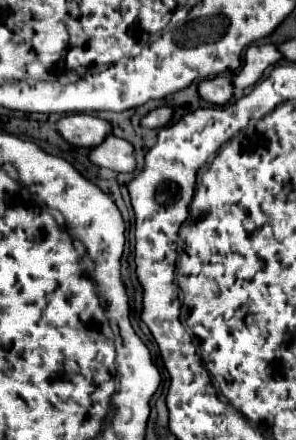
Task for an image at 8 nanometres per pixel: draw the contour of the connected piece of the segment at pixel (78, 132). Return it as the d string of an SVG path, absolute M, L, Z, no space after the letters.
M66 115L56 123L56 131L66 139L70 145L76 147L96 147L106 139L106 135L112 133L110 125L98 117L92 115Z

